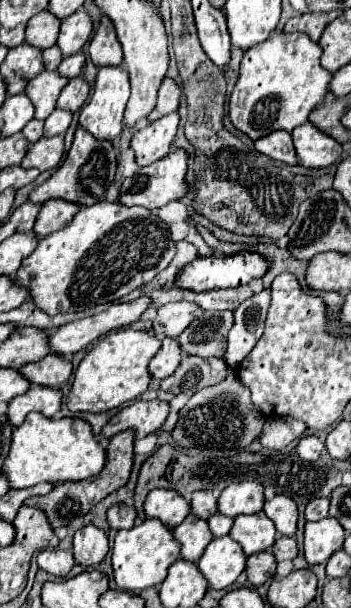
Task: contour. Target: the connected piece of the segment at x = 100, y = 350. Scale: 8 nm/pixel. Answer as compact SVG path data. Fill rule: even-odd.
M121 328L115 332L109 332L105 338L101 338L79 362L73 378L73 386L67 394L67 408L73 414L79 412L107 412L113 410L129 400L135 400L145 388L149 388L151 376L147 372L149 360L157 354L161 348L161 340L139 330Z

